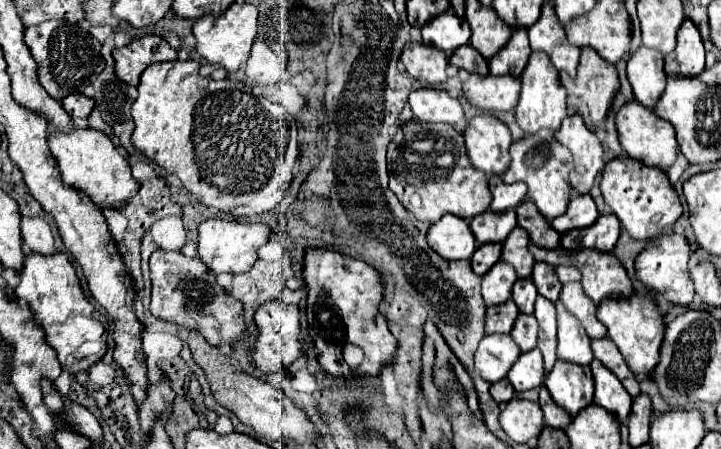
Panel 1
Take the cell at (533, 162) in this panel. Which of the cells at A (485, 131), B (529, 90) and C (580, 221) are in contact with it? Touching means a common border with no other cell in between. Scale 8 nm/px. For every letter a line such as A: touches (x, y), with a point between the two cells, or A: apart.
A: touches (510, 158)
B: touches (540, 130)
C: touches (563, 212)

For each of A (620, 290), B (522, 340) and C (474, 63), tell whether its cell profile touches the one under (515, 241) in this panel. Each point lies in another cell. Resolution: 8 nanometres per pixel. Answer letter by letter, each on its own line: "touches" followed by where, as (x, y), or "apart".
A: touches (530, 252)
B: apart
C: apart

